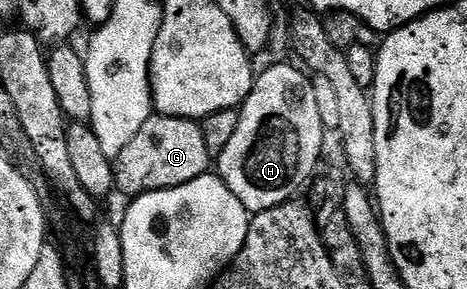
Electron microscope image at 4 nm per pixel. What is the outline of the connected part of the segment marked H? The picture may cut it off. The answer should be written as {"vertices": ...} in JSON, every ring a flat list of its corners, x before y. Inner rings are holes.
{"vertices":[[272,66,255,75,248,99,239,107,240,119,234,137,218,155,218,177,228,185,230,192,234,192,234,196,238,196,238,200,242,200,249,215,255,216,263,210,280,206,283,202,293,201,299,195,296,193,313,181,317,173,316,165,321,165,326,127,322,112,318,112,318,99,314,96,312,87,313,79,301,70,296,66]]}

